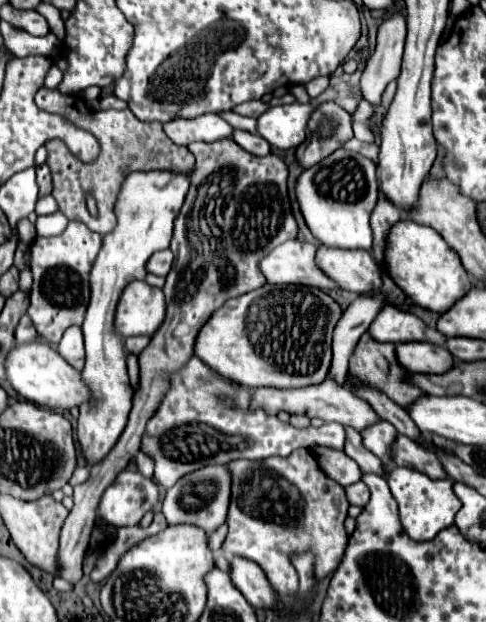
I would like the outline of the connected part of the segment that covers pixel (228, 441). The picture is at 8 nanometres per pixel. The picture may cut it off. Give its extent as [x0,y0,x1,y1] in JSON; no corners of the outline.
[141,357,345,489]

